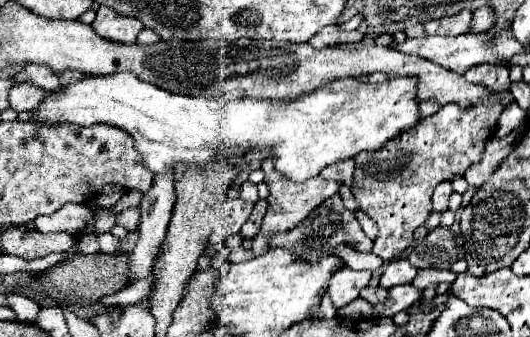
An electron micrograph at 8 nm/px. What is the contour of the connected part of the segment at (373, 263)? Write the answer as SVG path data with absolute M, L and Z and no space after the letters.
M338 246L336 254L344 260L344 264L348 264L354 270L378 270L382 266L382 258L378 258L376 254L360 254L360 252L352 252L350 246Z

